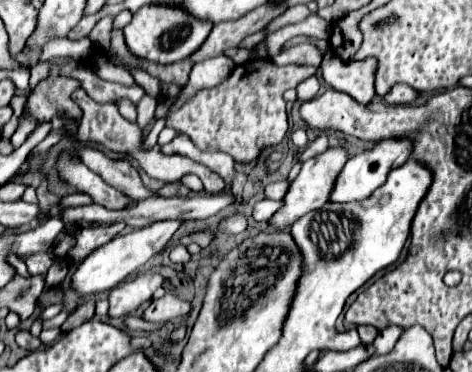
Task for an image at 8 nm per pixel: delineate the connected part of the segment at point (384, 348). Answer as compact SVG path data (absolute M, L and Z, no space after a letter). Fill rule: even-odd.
M386 327L382 331L378 331L378 337L374 339L374 355L388 355L394 347L394 343L398 341L402 329L400 327Z

